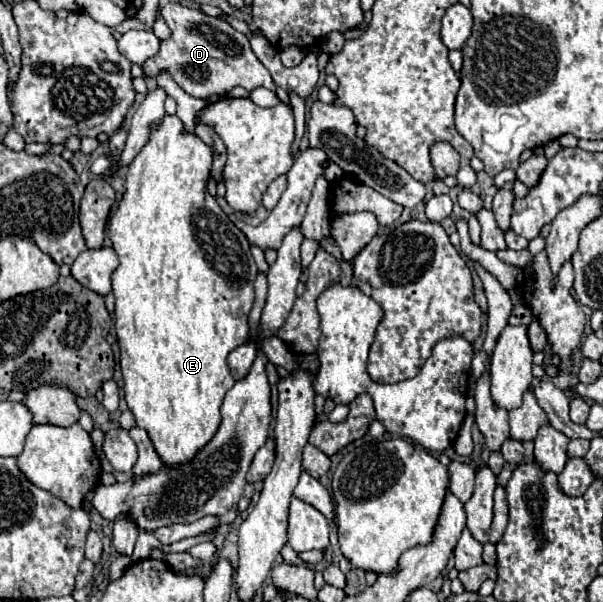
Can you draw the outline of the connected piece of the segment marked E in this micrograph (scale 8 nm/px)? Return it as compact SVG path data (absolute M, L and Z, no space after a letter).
M164 115L160 123L150 125L148 143L130 163L124 197L108 225L108 235L120 261L112 273L112 293L116 297L114 317L120 343L124 399L134 413L136 425L148 431L156 453L170 465L190 461L196 451L214 437L220 425L220 405L234 385L226 363L230 351L252 341L272 365L280 365L288 371L296 369L288 345L276 337L258 339L256 333L250 331L248 313L254 303L258 267L244 233L232 225L216 201L204 201L210 167L212 149L198 135L188 133L176 115Z

